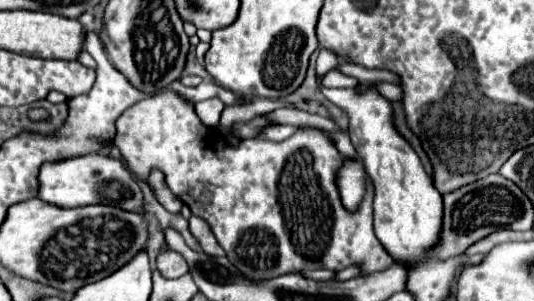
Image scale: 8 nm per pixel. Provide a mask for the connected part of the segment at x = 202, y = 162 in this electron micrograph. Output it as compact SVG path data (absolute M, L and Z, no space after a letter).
M163 90L127 108L115 122L115 146L127 160L129 170L137 180L145 182L151 170L161 170L165 182L175 196L191 208L193 216L203 218L215 232L217 242L225 250L233 266L247 278L263 282L285 272L303 270L343 270L349 264L361 264L363 272L377 272L387 268L393 258L383 250L373 232L373 182L367 178L365 196L355 212L347 210L339 198L337 174L345 158L335 148L331 134L313 126L299 126L299 130L283 140L269 142L247 138L237 146L227 146L219 130L205 126L195 114L195 104L173 90Z

